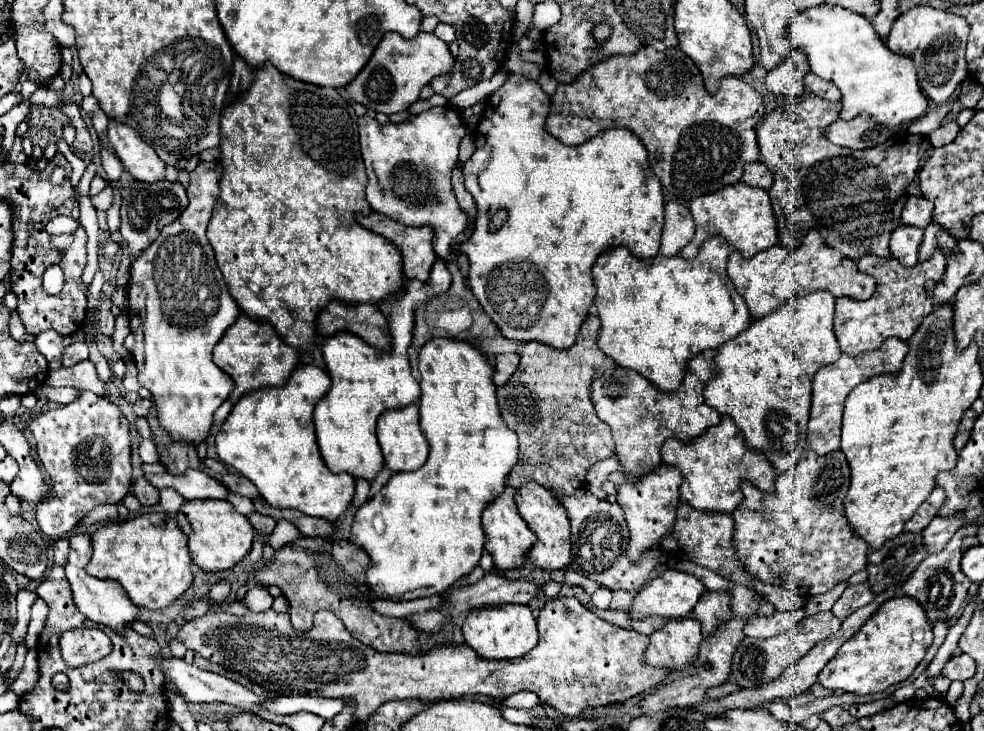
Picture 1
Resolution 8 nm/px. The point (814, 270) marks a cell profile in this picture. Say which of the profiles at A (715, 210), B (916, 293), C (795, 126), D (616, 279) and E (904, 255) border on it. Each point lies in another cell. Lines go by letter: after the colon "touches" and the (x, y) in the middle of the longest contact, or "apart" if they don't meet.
A: touches (754, 254)
B: touches (870, 296)
C: touches (824, 243)
D: touches (736, 289)
E: apart

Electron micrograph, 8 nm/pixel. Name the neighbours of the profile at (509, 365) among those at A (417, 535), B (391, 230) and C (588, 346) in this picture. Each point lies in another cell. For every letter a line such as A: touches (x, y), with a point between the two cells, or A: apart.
A: touches (492, 374)
B: apart
C: touches (513, 373)

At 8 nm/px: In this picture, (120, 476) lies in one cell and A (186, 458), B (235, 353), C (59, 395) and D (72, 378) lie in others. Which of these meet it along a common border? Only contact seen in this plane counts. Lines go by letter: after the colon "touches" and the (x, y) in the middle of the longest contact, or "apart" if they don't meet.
A: apart
B: apart
C: touches (70, 402)
D: touches (92, 391)

